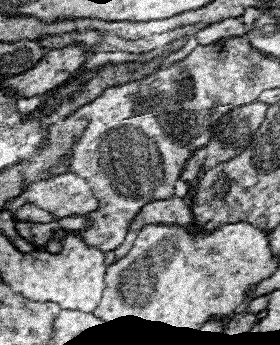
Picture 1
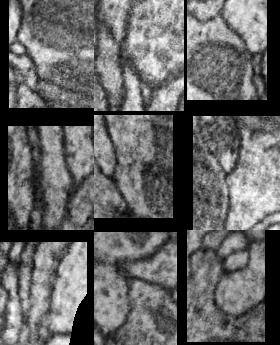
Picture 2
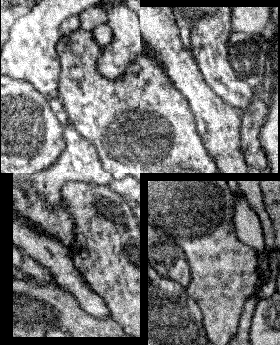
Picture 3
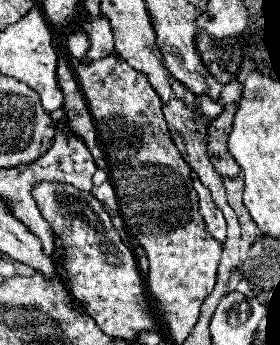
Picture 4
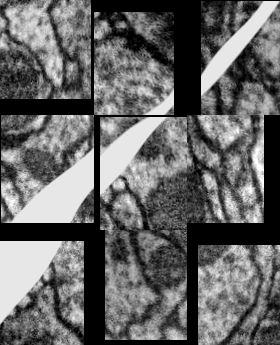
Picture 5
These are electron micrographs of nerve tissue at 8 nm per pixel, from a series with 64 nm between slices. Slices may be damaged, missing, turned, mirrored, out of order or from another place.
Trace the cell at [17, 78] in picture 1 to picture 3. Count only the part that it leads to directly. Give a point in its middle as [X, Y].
[210, 32]

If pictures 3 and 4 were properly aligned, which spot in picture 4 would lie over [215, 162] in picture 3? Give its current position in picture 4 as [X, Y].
[190, 163]

